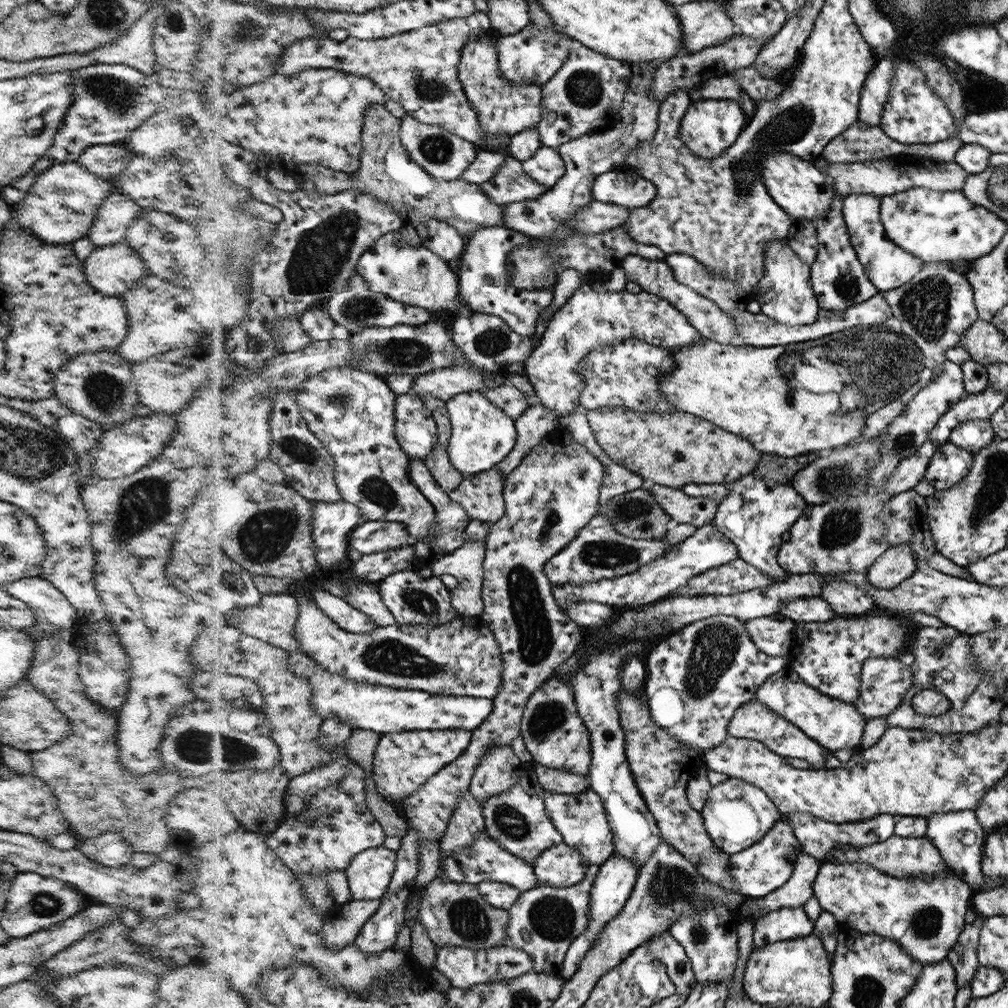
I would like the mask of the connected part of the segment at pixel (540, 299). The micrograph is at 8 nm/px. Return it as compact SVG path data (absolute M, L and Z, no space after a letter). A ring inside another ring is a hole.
M504 225L482 227L466 242L463 256L456 268L460 275L460 302L464 307L473 313L503 318L516 333L520 333L521 336L532 337L535 332L535 325L540 320L540 312L544 312L552 304L555 293L554 286L542 286L542 288L524 291L522 288L516 288L515 285L511 284L511 278L508 277L508 258L511 258L512 249L516 247L518 242L526 242L526 237L528 236L519 236L516 230Z

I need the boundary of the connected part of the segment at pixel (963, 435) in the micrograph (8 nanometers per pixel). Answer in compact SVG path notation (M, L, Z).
M968 420L958 424L950 437L950 443L958 445L959 448L973 455L995 440L993 426L989 420Z

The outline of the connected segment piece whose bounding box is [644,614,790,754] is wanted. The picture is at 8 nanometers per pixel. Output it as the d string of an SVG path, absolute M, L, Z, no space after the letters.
M718 614L698 619L665 634L664 639L648 653L644 666L646 667L644 692L654 724L667 729L672 738L683 744L690 744L690 748L703 754L706 750L712 750L724 743L729 737L728 724L735 716L735 712L744 703L755 698L756 692L768 680L768 676L790 667L790 657L768 656L768 653L761 650L748 636L745 621L734 616Z

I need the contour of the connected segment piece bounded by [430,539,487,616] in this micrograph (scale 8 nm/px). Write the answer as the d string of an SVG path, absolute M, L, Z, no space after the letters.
M466 539L456 552L448 553L448 556L430 565L436 577L452 574L459 580L459 587L453 590L453 594L454 604L462 615L475 616L483 612L486 543L485 539Z

